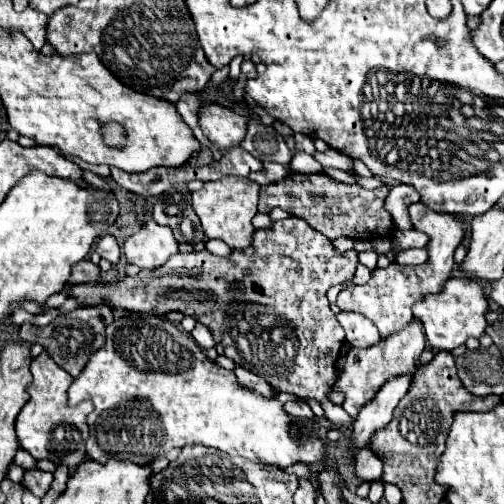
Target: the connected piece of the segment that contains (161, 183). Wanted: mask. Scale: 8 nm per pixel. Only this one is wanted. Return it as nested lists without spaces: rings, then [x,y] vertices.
[[[111,168],[111,180],[135,194],[155,196],[175,188],[177,168],[153,168],[143,174],[131,174],[119,168]]]

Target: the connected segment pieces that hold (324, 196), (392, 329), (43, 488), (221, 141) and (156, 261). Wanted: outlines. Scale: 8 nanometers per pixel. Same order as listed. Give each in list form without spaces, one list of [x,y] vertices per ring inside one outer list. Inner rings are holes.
[[[289,174],[285,180],[261,188],[259,212],[269,212],[271,208],[279,206],[289,214],[303,218],[311,228],[315,228],[329,240],[335,240],[339,236],[375,240],[379,236],[391,236],[391,232],[395,230],[389,212],[383,208],[387,194],[387,186],[379,190],[365,190],[357,184],[341,184],[327,174]]]
[[[423,202],[411,204],[409,214],[411,214],[413,228],[429,236],[429,242],[425,246],[429,260],[419,266],[389,264],[387,268],[375,268],[373,276],[367,284],[357,286],[357,284],[349,282],[339,292],[339,298],[337,298],[337,306],[341,310],[359,312],[359,314],[371,318],[371,322],[379,328],[381,336],[391,336],[391,334],[407,328],[413,320],[413,314],[411,314],[413,304],[421,302],[429,294],[437,294],[443,290],[445,282],[451,278],[453,268],[455,268],[455,258],[453,258],[455,248],[461,244],[461,240],[465,236],[465,222],[459,220],[459,216],[455,216],[455,214],[435,212],[435,210],[427,208]]]
[[[25,470],[23,474],[23,486],[27,486],[27,490],[31,490],[37,498],[43,498],[43,494],[49,490],[53,480],[51,472],[43,472],[43,470]]]
[[[209,104],[201,108],[199,126],[203,134],[211,140],[211,144],[219,148],[239,146],[247,134],[245,118],[221,104]]]
[[[155,220],[145,222],[143,228],[129,236],[123,244],[123,254],[127,262],[145,270],[155,270],[163,266],[177,252],[179,242],[175,240],[171,228],[159,226]]]

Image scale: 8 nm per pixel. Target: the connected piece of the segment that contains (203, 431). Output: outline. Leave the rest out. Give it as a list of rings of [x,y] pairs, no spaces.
[[[129,314],[109,324],[105,346],[91,356],[79,378],[69,386],[67,394],[69,406],[83,400],[91,400],[95,406],[95,410],[87,416],[87,456],[99,464],[105,464],[109,458],[117,458],[151,468],[159,456],[165,456],[171,448],[187,444],[213,446],[231,456],[261,460],[279,468],[295,462],[317,462],[323,456],[323,442],[315,434],[301,432],[299,440],[291,440],[291,416],[283,410],[281,402],[263,398],[261,394],[239,386],[233,372],[209,360],[189,334],[181,332],[175,324],[161,316]]]

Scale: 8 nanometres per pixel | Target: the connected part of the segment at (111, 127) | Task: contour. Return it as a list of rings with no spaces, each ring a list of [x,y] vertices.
[[[105,122],[103,128],[101,128],[101,136],[105,140],[105,144],[109,146],[123,146],[127,142],[127,134],[125,134],[125,128],[121,124],[115,124],[115,122]]]

